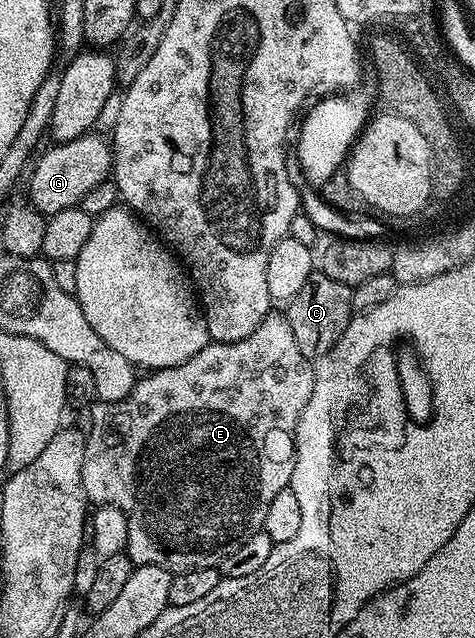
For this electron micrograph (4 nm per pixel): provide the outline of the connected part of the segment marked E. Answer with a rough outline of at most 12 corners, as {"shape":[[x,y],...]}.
{"shape":[[282,312],[91,406],[132,566],[214,569],[315,386]]}

